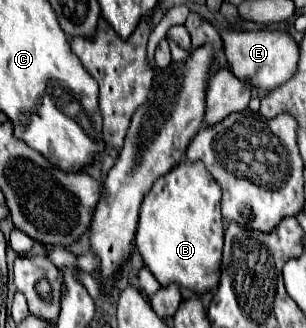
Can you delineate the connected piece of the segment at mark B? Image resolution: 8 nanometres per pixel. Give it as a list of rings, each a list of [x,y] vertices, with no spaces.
[[[182,162],[156,180],[142,206],[136,230],[136,248],[160,286],[180,284],[204,294],[220,282],[224,220],[220,214],[220,186],[200,162]]]

